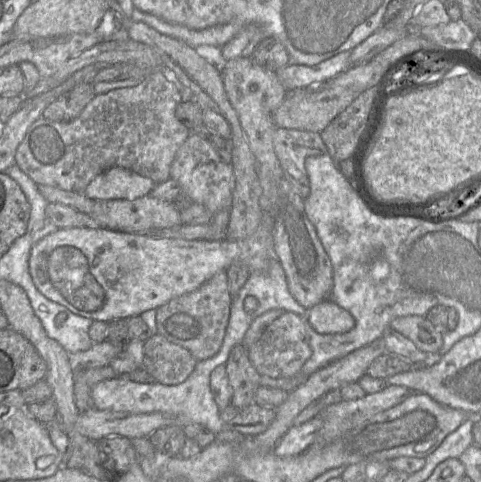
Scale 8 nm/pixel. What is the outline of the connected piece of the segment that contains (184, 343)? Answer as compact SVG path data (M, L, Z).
M219 271L197 290L173 298L157 308L157 333L187 349L198 362L209 359L219 352L223 344L229 323L231 300L227 271Z

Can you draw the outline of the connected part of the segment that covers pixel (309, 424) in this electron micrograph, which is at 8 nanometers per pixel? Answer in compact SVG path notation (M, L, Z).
M318 414L302 425L290 427L272 452L279 457L291 457L302 453L315 442L322 425L323 420Z

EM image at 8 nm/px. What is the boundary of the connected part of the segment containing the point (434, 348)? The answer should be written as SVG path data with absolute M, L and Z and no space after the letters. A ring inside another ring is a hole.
M425 316L397 317L391 321L390 327L429 355L437 355L443 345L443 330L435 327Z

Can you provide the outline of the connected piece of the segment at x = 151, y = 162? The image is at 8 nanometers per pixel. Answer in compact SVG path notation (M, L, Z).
M157 69L141 83L95 95L81 114L68 122L40 117L27 130L15 154L15 163L37 185L48 185L65 191L83 193L99 174L112 167L122 167L147 177L155 183L170 179L175 155L192 131L175 115L181 95L176 83L164 69Z

